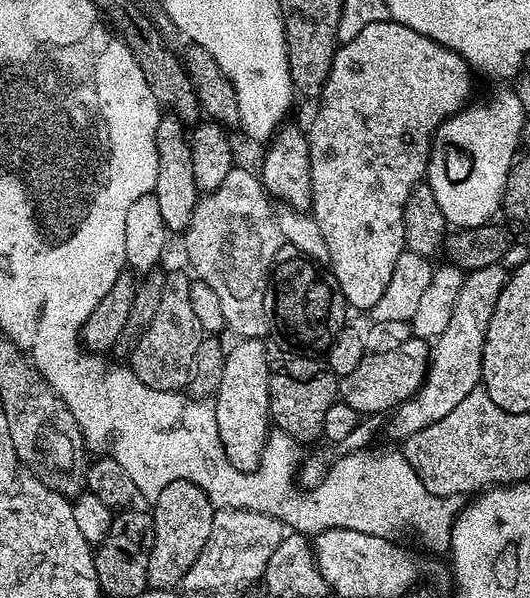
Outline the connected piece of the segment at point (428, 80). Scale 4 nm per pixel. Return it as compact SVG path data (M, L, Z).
M388 18L376 25L367 25L360 29L352 41L342 43L334 53L332 69L328 73L328 81L317 100L318 112L308 126L310 140L310 173L312 175L312 201L310 206L316 225L320 225L320 233L324 233L324 242L328 245L330 258L328 270L338 283L340 293L347 304L362 313L368 313L380 301L384 289L388 289L388 281L392 281L392 269L396 269L396 261L402 251L407 250L404 237L404 205L409 193L417 183L423 182L426 166L432 158L434 131L444 120L467 106L470 95L470 75L472 69L454 51L441 47L436 41L424 37L424 33L416 33L416 29L408 29L408 25L400 25Z

